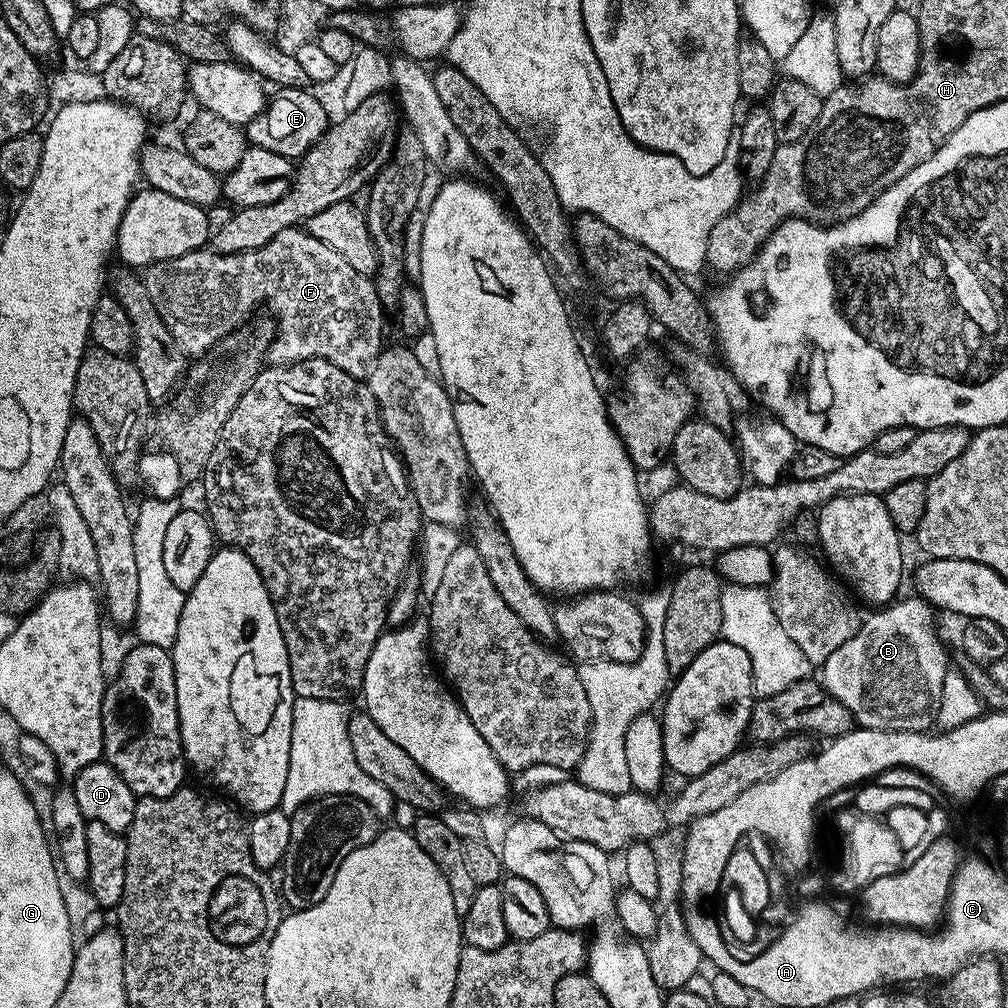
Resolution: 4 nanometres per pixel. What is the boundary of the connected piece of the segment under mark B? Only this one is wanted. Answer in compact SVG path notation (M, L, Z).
M913 598L889 603L881 607L862 630L856 631L846 642L836 645L834 654L824 657L822 687L846 710L850 710L853 721L866 728L877 728L887 732L928 732L931 724L937 723L942 702L943 680L950 671L948 652L936 633L934 609L926 600Z

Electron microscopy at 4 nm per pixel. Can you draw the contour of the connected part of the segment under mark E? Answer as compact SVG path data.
M282 88L273 93L263 110L246 126L248 143L253 148L274 150L274 154L282 154L287 160L299 161L328 131L328 112L308 88Z

